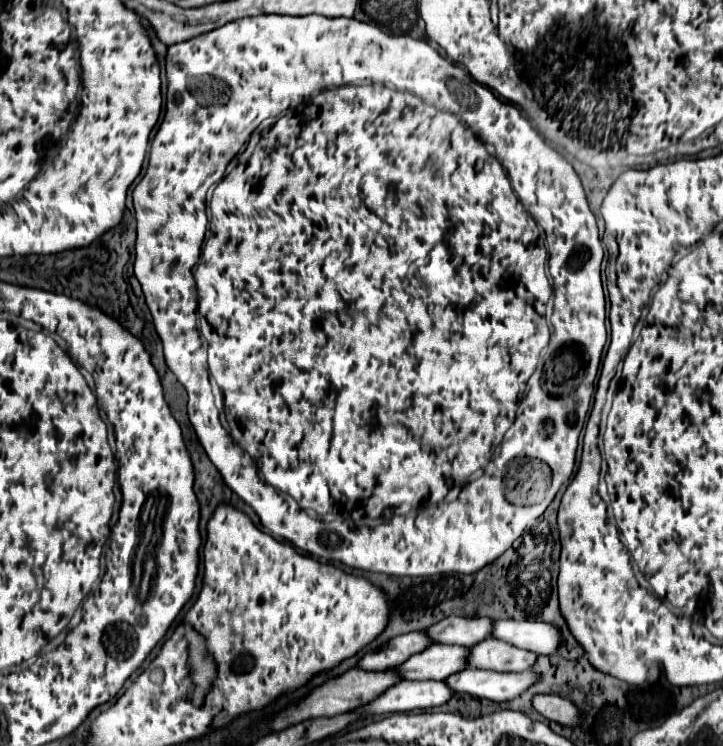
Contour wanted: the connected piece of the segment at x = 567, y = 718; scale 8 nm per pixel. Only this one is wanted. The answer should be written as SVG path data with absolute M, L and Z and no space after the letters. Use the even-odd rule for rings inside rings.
M534 695L532 707L538 713L542 713L544 717L548 717L550 721L556 721L562 725L572 727L572 725L576 725L576 721L580 721L580 713L574 707L574 703L558 697L558 695Z

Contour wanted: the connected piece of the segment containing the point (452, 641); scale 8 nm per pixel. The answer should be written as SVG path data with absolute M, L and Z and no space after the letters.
M444 617L444 621L438 621L436 625L428 627L426 633L432 637L434 643L444 643L444 645L476 645L482 639L490 635L492 621L486 617Z

